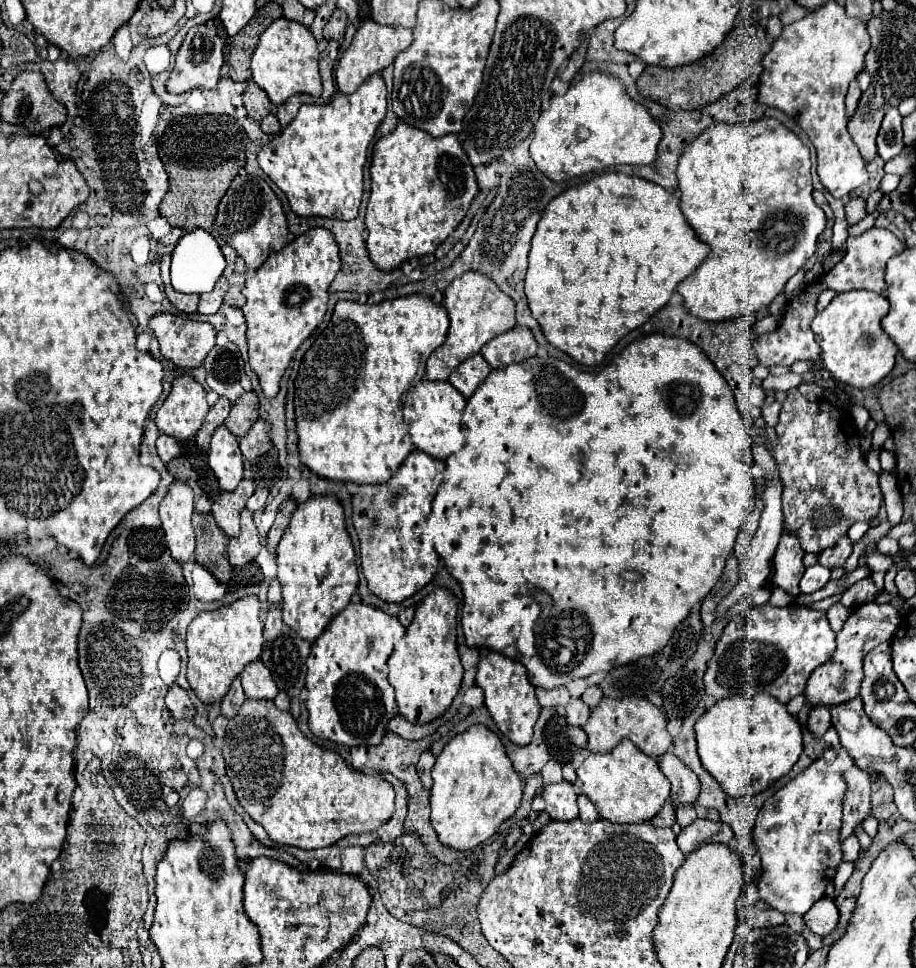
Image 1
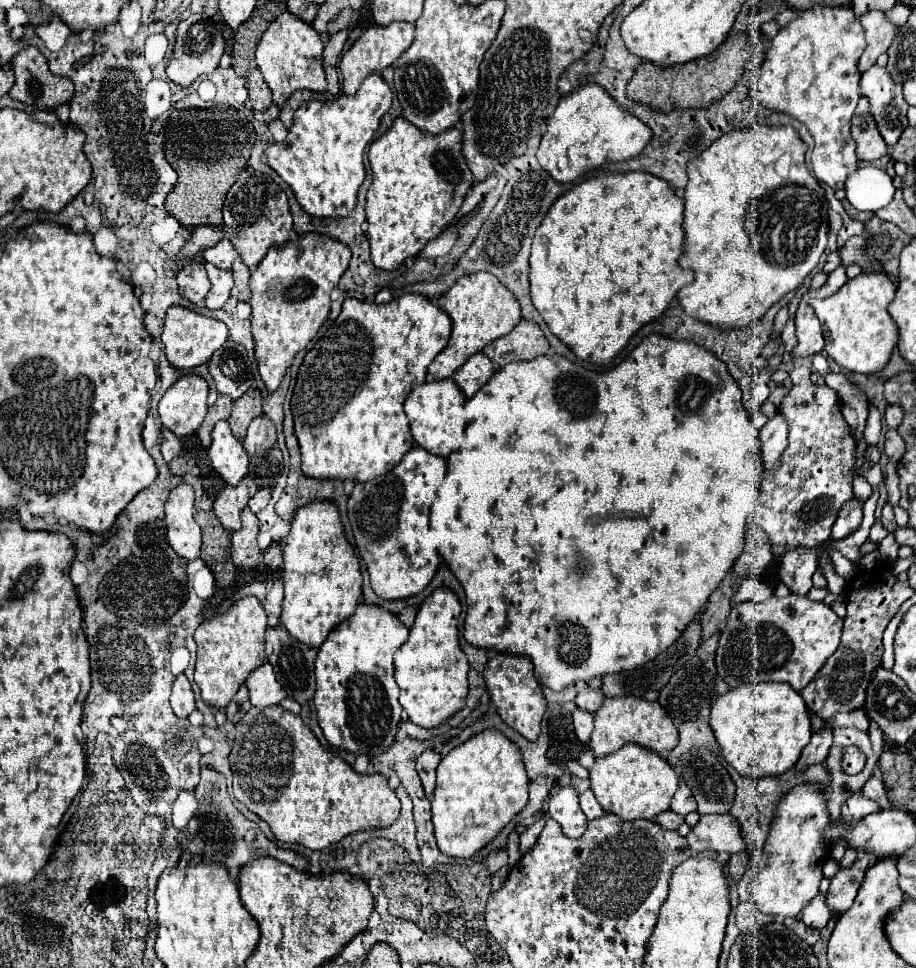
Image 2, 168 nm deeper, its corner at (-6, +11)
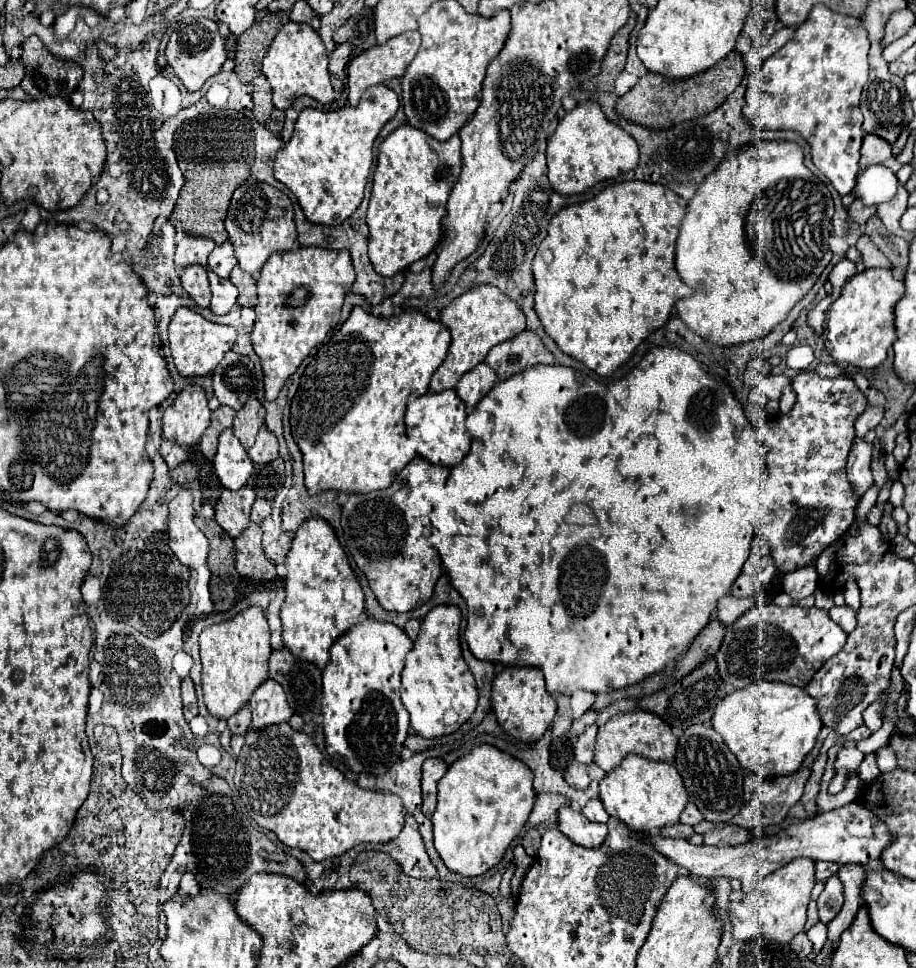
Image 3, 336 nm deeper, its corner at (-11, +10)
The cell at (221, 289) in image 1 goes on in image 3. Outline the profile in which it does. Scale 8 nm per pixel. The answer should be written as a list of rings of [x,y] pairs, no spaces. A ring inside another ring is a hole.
[[[208,271],[208,281],[210,281],[210,289],[212,289],[210,311],[216,315],[228,313],[232,309],[232,305],[236,303],[236,297],[238,297],[236,287],[228,279],[220,279],[212,271]]]

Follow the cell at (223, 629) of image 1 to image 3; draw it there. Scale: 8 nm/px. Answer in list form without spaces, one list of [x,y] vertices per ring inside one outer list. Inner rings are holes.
[[[248,607],[234,619],[212,625],[200,633],[200,659],[202,659],[202,693],[204,705],[210,715],[228,719],[238,713],[250,695],[268,679],[270,629],[266,615],[260,607]]]

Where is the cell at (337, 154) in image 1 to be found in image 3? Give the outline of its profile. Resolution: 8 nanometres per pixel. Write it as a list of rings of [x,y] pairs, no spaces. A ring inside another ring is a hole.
[[[372,85],[356,107],[346,105],[336,111],[304,109],[300,113],[292,139],[274,159],[274,177],[294,193],[310,223],[340,225],[358,209],[374,161],[374,141],[398,107],[398,95],[392,89]]]

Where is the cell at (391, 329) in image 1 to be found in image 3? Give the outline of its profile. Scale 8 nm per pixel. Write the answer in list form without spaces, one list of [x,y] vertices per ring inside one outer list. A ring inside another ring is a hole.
[[[356,307],[354,311],[352,311],[352,315],[348,317],[348,321],[332,335],[332,339],[328,341],[328,343],[324,343],[318,351],[316,351],[316,355],[312,357],[312,361],[308,363],[308,367],[304,369],[304,375],[302,375],[302,379],[300,379],[300,387],[298,387],[298,391],[296,391],[296,395],[294,395],[294,399],[292,399],[292,405],[290,405],[290,427],[292,427],[292,437],[296,439],[296,443],[298,443],[298,447],[300,447],[300,451],[302,451],[302,461],[304,461],[304,477],[306,477],[306,489],[308,489],[308,493],[310,495],[316,495],[316,493],[322,493],[322,491],[328,491],[328,489],[334,489],[334,491],[344,491],[344,493],[360,493],[360,495],[366,495],[366,493],[370,493],[370,491],[378,491],[378,489],[384,489],[384,487],[388,487],[388,485],[392,485],[392,481],[396,479],[396,475],[414,459],[414,457],[420,457],[418,455],[418,445],[416,445],[416,441],[410,441],[408,439],[408,435],[406,435],[406,407],[408,407],[408,403],[410,401],[414,401],[414,399],[418,399],[418,397],[422,397],[422,395],[426,395],[426,393],[434,393],[429,392],[430,385],[430,377],[432,377],[432,373],[440,367],[440,363],[444,361],[444,357],[446,357],[446,353],[448,353],[448,345],[450,345],[450,333],[448,333],[448,329],[444,329],[444,325],[442,323],[438,323],[438,321],[430,321],[428,317],[424,317],[422,313],[418,313],[418,311],[404,311],[402,315],[398,315],[398,317],[390,317],[390,319],[382,319],[382,317],[374,317],[374,315],[370,315],[370,313],[366,313],[364,309],[360,309],[360,307]]]

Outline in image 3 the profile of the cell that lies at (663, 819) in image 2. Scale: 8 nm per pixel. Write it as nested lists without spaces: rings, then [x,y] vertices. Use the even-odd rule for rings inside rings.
[[[678,823],[678,825],[674,825],[674,827],[664,827],[664,829],[662,829],[662,835],[664,835],[664,837],[676,837],[676,839],[690,839],[690,837],[694,835],[694,829],[688,827],[688,825]]]

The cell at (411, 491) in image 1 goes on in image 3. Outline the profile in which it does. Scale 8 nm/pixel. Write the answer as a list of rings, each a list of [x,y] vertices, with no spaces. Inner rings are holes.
[[[414,457],[388,489],[370,495],[350,495],[342,507],[346,549],[386,611],[412,611],[424,605],[434,591],[442,565],[440,555],[428,541],[432,535],[430,515],[438,497],[444,493],[448,475],[450,469]]]

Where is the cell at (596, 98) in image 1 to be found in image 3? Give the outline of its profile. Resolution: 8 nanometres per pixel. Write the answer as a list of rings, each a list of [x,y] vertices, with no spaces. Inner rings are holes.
[[[586,101],[568,111],[558,123],[558,129],[546,147],[546,159],[552,189],[560,195],[578,195],[594,187],[598,181],[614,179],[620,173],[632,171],[632,167],[636,167],[638,151],[636,141],[626,131],[608,123],[596,103]]]

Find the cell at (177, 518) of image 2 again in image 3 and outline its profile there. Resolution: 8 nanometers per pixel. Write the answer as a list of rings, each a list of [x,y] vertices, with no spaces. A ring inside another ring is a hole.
[[[182,489],[170,503],[168,545],[178,561],[190,569],[198,569],[206,563],[208,539],[194,525],[192,495],[188,489]]]

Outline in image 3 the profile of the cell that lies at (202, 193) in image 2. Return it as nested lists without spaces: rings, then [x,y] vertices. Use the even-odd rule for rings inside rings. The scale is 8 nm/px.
[[[220,111],[210,117],[200,117],[200,119],[188,121],[178,129],[174,151],[178,155],[180,169],[184,171],[186,183],[184,183],[178,203],[170,215],[170,223],[176,229],[182,229],[186,235],[192,235],[192,237],[208,237],[216,245],[220,245],[222,241],[228,239],[228,235],[224,231],[226,209],[228,209],[234,189],[240,187],[248,179],[250,167],[254,161],[254,131],[248,123],[250,123],[250,119],[238,111]]]

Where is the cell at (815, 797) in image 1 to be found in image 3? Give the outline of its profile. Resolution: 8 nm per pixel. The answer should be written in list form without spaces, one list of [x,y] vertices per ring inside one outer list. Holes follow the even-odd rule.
[[[800,857],[792,863],[780,867],[776,873],[764,877],[756,883],[752,897],[754,897],[754,909],[758,915],[758,923],[762,927],[762,933],[766,939],[790,943],[794,935],[798,935],[804,929],[806,923],[806,907],[810,901],[810,891],[814,887],[814,861]]]

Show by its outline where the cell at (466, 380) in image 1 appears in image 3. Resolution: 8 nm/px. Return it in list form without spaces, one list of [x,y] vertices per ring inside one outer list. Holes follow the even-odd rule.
[[[480,363],[460,379],[460,383],[456,385],[456,393],[466,403],[466,407],[472,409],[494,387],[494,383],[496,373],[486,363]]]

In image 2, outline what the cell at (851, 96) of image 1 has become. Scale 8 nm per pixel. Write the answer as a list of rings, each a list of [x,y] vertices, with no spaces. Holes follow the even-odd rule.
[[[867,12],[859,20],[865,30],[865,38],[867,38],[867,48],[859,60],[859,72],[863,74],[865,70],[869,70],[877,62],[877,58],[883,52],[887,52],[897,26],[891,24],[883,12]]]

